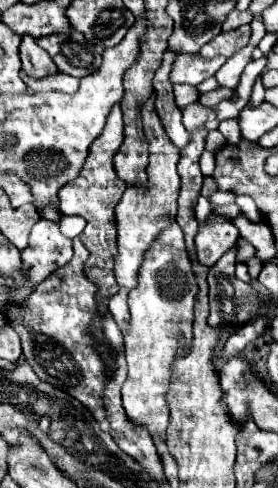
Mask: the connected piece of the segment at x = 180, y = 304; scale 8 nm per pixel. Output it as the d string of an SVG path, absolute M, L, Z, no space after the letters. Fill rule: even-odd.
M173 224L163 230L157 242L149 248L139 270L139 284L129 292L131 324L129 334L123 338L129 378L121 388L121 396L129 422L151 434L155 434L157 424L165 422L165 414L169 412L167 392L175 354L179 348L189 348L193 340L193 304L199 288L189 262L183 230Z

